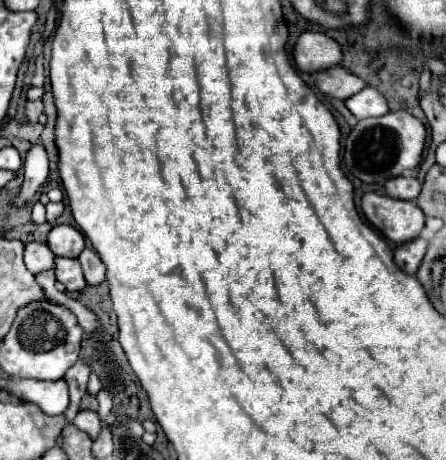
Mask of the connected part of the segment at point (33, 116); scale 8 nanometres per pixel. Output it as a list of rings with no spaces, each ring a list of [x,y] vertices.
[[[41,99],[27,102],[25,108],[25,122],[33,124],[37,123],[43,110],[44,105]]]

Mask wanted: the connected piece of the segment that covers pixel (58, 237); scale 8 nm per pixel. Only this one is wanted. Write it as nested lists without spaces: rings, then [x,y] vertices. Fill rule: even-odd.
[[[56,225],[48,233],[48,247],[58,257],[78,257],[86,247],[86,241],[76,227]]]

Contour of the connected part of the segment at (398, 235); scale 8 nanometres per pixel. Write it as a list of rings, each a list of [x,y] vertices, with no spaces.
[[[364,193],[362,211],[366,219],[386,239],[398,245],[416,239],[424,227],[424,213],[416,205],[416,201],[392,199],[378,193]]]

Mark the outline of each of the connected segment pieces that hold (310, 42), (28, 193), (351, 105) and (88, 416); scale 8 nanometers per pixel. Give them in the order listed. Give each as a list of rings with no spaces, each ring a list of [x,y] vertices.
[[[304,31],[292,49],[292,57],[300,71],[314,73],[318,69],[338,65],[342,59],[342,51],[340,45],[328,35],[316,31]]]
[[[38,139],[28,149],[28,155],[26,155],[26,161],[24,161],[24,183],[22,183],[22,191],[16,197],[12,197],[12,203],[18,207],[24,201],[28,201],[36,193],[36,189],[46,181],[48,171],[50,171],[50,159],[48,159],[46,147]]]
[[[364,87],[362,91],[358,91],[356,95],[352,95],[350,99],[346,99],[346,107],[350,109],[350,113],[356,119],[366,119],[366,117],[378,117],[388,113],[388,101],[384,99],[384,95],[380,91],[376,91],[374,87]]]
[[[90,409],[80,411],[76,419],[74,419],[74,425],[78,425],[78,429],[82,429],[82,431],[88,431],[88,435],[92,439],[98,435],[98,429],[100,429],[98,415],[94,411],[90,411]]]

